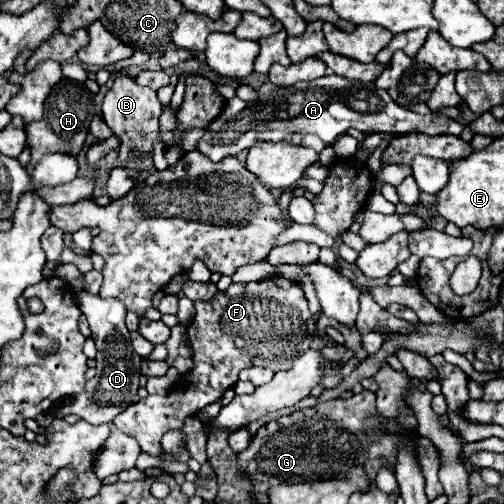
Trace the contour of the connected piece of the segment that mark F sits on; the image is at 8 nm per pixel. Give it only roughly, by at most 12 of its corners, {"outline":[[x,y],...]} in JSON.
{"outline":[[297,282],[195,302],[193,370],[113,424],[141,450],[221,400],[243,368],[289,370],[315,322]]}

